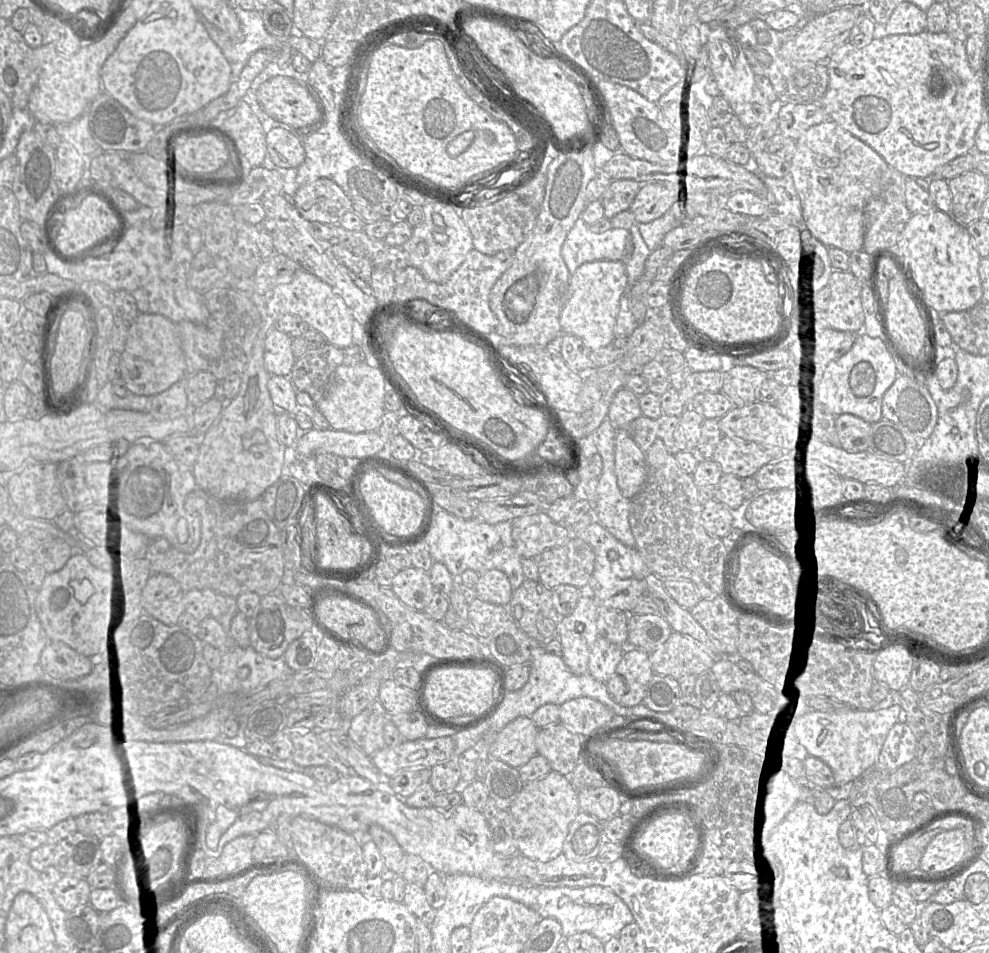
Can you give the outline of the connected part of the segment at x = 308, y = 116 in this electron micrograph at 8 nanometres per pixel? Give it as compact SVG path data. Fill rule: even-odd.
M275 76L262 83L256 100L268 116L292 128L318 125L322 119L321 108L307 85L287 76Z

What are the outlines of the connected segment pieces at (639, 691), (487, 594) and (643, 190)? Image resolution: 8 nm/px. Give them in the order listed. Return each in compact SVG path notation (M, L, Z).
M637 648L622 649L623 657L614 674L606 682L611 697L626 707L642 703L647 685L653 676L650 653Z
M493 569L479 574L475 586L476 597L498 606L506 606L512 597L513 589L505 573Z
M647 182L641 185L629 211L637 223L647 223L662 216L674 201L676 192L669 186Z

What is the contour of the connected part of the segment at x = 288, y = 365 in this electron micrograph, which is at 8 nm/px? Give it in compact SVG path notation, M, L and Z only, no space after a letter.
M272 328L264 342L264 365L270 375L289 377L296 358L291 349L292 338Z

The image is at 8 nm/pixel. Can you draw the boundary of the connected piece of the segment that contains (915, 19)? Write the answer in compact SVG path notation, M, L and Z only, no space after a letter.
M902 1L885 25L876 24L874 38L896 34L919 34L925 29L925 11L913 3Z

